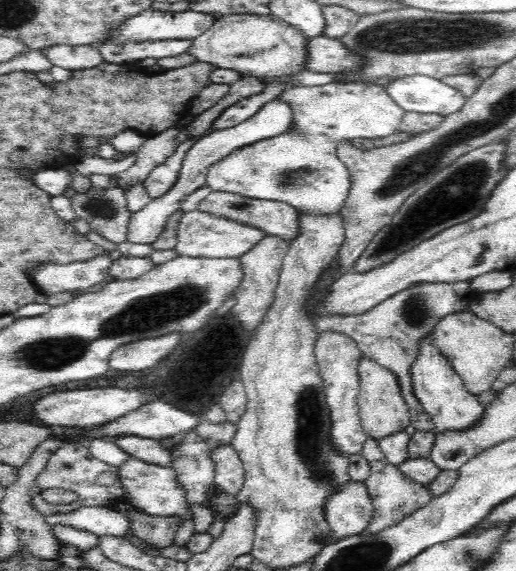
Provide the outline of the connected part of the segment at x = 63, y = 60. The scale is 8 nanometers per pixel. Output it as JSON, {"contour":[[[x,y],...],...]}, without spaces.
{"contour":[[[67,44],[47,46],[40,50],[53,66],[63,68],[65,73],[73,72],[75,70],[84,70],[87,68],[94,68],[103,61],[102,53],[94,45],[72,46]]]}

